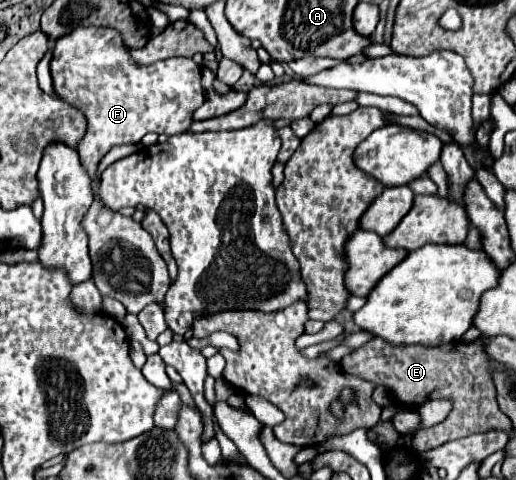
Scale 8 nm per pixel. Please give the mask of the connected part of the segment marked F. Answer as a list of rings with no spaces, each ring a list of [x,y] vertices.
[[[79,27],[55,41],[53,59],[51,59],[51,77],[57,95],[63,101],[73,103],[79,107],[87,117],[87,135],[79,141],[79,157],[83,167],[89,171],[93,179],[93,191],[97,189],[95,169],[101,157],[115,145],[123,143],[139,143],[141,137],[149,131],[153,133],[183,133],[191,125],[191,111],[203,103],[203,89],[201,89],[201,67],[193,59],[185,57],[171,57],[157,61],[153,65],[139,65],[131,59],[129,49],[125,47],[119,31],[111,27]]]

